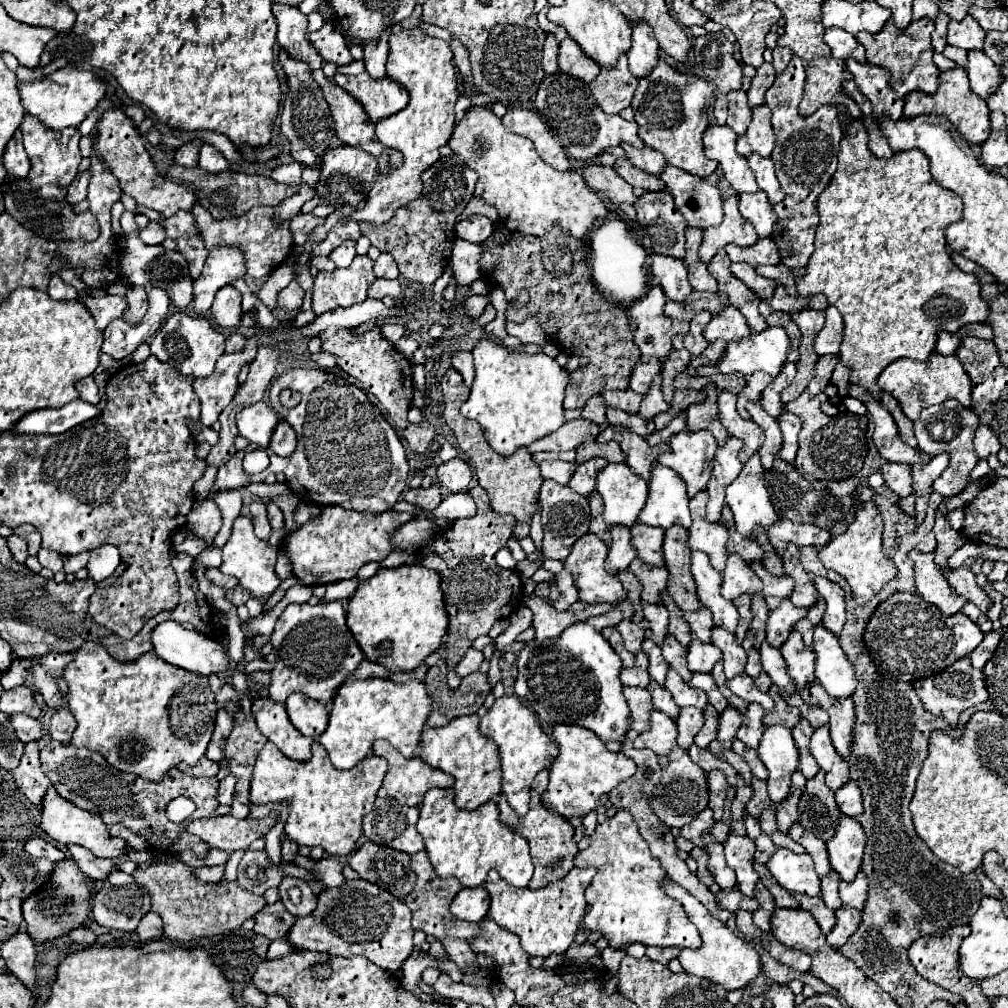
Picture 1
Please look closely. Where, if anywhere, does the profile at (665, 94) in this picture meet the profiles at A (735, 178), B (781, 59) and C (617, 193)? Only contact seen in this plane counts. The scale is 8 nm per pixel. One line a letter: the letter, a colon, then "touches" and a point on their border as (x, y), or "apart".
A: touches (703, 149)
B: apart
C: apart

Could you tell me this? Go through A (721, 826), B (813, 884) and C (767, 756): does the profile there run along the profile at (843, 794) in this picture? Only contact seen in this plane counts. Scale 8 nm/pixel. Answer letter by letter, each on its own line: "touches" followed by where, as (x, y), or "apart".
A: apart
B: apart
C: apart

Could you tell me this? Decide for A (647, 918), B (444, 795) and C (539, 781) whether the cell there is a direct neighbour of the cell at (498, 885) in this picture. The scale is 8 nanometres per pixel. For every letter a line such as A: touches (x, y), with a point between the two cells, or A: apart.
A: touches (586, 888)
B: touches (503, 880)
C: touches (551, 881)

